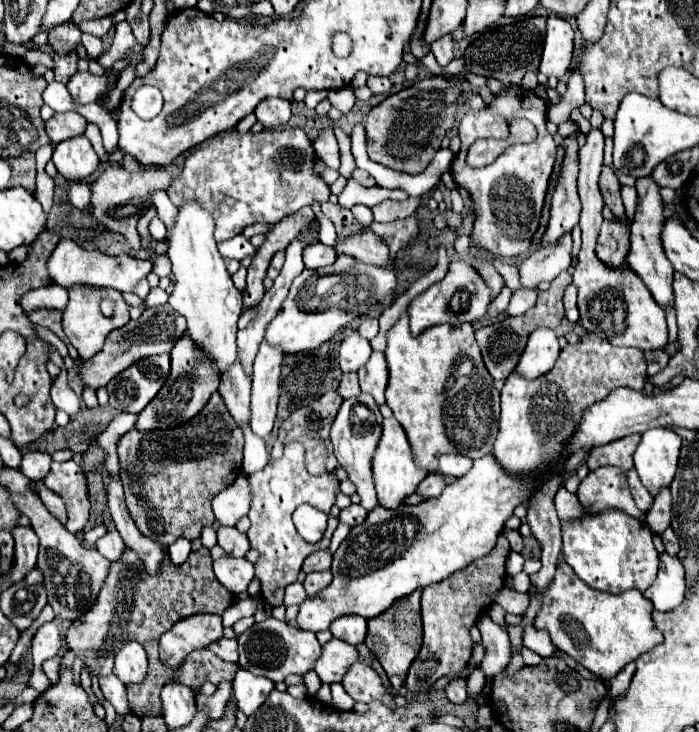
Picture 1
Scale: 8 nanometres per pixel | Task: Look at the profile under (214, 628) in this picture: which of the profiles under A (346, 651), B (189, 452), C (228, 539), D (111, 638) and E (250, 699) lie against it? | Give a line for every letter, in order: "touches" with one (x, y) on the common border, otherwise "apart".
A: apart
B: apart
C: apart
D: touches (190, 652)
E: apart

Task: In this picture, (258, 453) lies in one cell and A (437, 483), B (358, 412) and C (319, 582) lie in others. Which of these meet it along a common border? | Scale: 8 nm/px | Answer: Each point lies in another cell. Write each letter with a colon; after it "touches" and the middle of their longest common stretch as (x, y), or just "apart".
A: apart
B: apart
C: apart

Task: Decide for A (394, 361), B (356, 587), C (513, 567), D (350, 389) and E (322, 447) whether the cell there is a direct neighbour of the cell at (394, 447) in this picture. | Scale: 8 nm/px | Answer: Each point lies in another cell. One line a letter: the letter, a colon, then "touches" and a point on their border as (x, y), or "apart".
A: touches (410, 446)
B: touches (389, 508)
C: apart
D: apart
E: apart

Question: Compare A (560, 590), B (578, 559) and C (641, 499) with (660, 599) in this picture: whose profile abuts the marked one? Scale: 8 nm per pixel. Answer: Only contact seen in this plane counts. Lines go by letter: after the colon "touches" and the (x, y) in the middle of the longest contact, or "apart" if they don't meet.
A: touches (647, 600)
B: touches (656, 574)
C: apart

